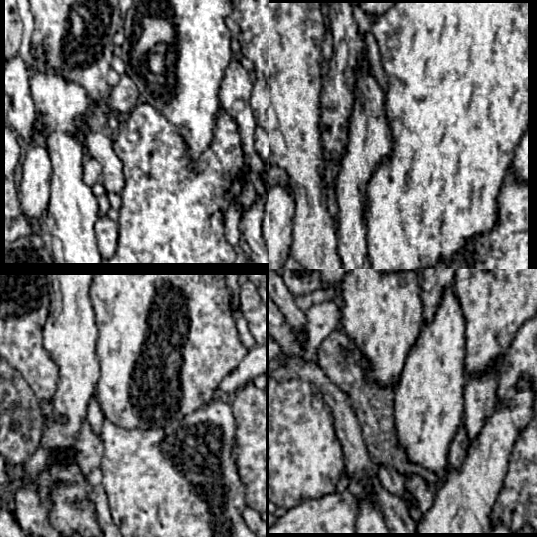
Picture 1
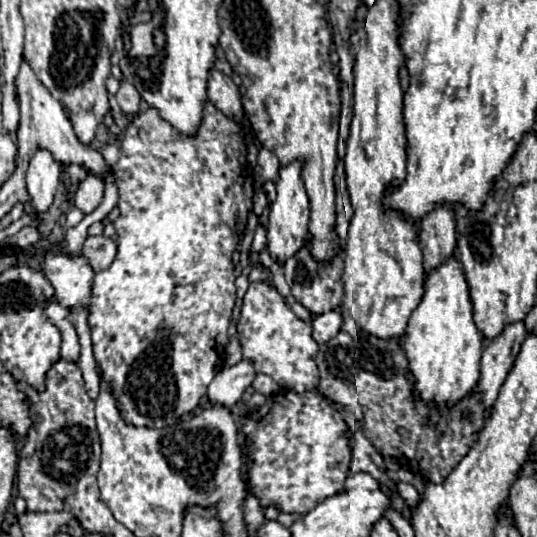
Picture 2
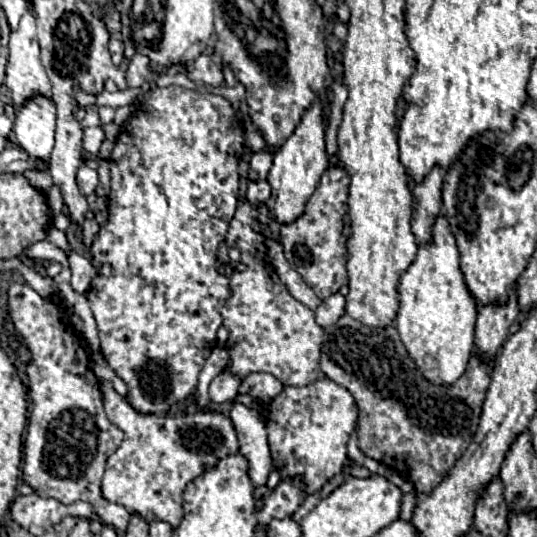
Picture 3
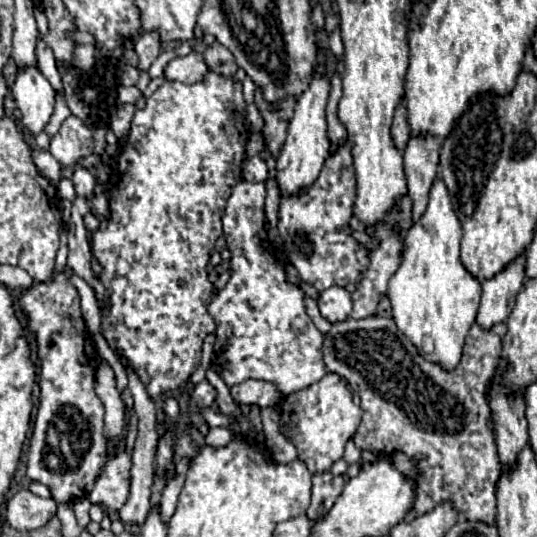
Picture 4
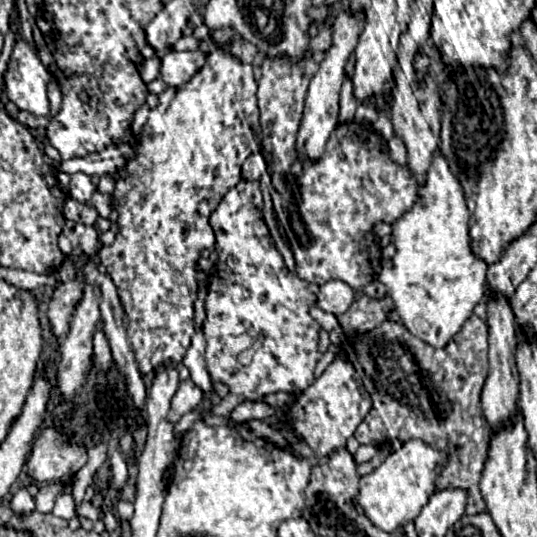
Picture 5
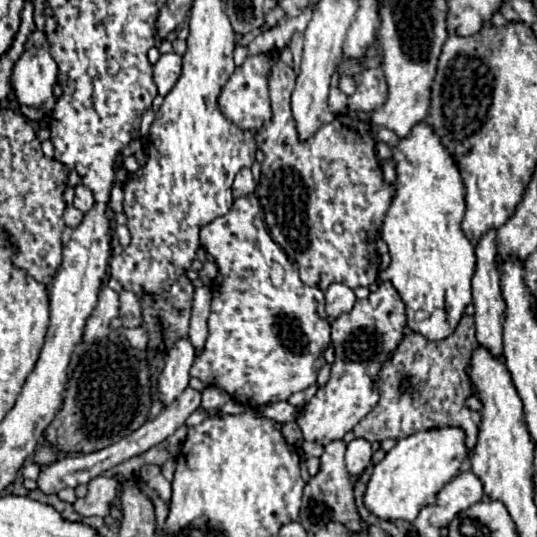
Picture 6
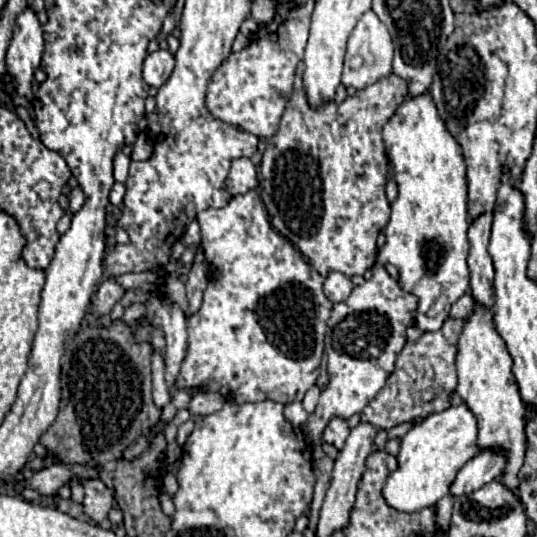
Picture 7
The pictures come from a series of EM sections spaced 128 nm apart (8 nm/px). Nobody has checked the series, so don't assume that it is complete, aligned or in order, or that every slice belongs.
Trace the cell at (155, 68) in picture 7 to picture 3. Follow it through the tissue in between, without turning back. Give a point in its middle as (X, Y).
(205, 73)

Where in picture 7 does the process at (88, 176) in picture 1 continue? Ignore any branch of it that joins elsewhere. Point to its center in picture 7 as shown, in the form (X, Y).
(77, 198)

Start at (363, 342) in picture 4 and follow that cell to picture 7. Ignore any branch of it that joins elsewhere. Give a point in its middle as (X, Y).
(425, 375)

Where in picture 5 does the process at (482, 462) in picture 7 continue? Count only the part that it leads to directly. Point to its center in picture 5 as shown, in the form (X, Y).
(443, 510)

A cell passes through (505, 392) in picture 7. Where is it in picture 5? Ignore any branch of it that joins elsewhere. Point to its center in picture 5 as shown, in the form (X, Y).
(509, 480)

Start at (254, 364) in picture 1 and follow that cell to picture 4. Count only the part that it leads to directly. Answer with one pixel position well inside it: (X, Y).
(204, 396)

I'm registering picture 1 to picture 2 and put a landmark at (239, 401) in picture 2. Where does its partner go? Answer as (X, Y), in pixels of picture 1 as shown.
(240, 400)

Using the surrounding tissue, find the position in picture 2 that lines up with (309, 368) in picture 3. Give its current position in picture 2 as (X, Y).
(307, 377)

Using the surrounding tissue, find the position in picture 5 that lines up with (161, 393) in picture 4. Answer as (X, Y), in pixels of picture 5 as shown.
(155, 388)

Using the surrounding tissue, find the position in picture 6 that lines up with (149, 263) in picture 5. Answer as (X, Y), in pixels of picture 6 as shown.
(155, 272)

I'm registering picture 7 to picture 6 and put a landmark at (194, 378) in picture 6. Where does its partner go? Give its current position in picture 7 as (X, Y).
(191, 381)

